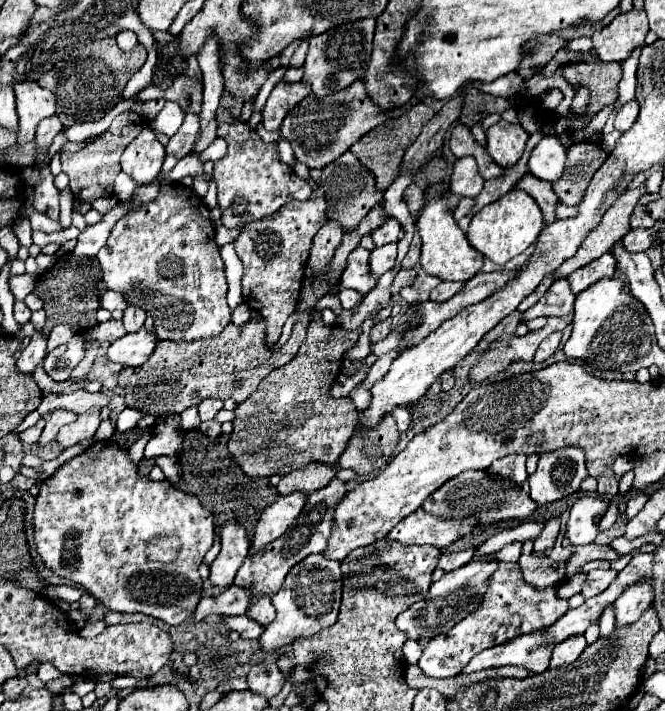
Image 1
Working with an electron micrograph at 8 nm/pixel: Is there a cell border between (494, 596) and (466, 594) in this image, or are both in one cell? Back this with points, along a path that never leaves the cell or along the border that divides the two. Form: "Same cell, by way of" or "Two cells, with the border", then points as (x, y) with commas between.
Two cells, with the border (459, 621), (465, 619), (471, 611), (475, 610), (476, 604), (480, 601), (480, 596), (483, 596), (486, 591), (487, 579), (491, 577), (496, 569)

